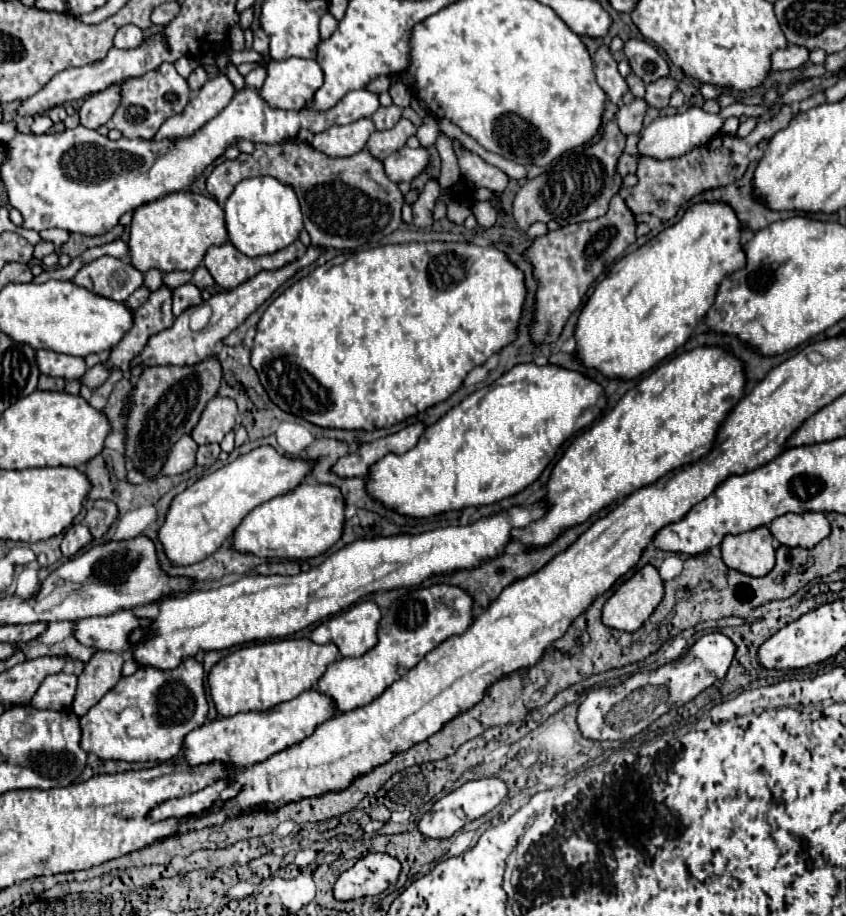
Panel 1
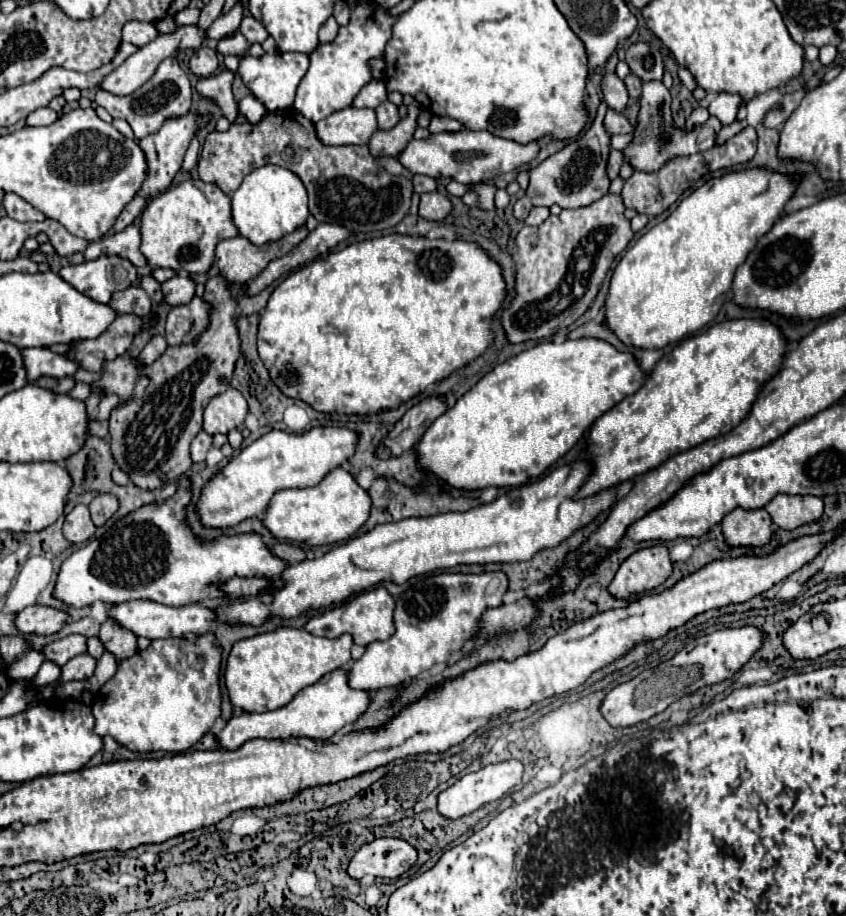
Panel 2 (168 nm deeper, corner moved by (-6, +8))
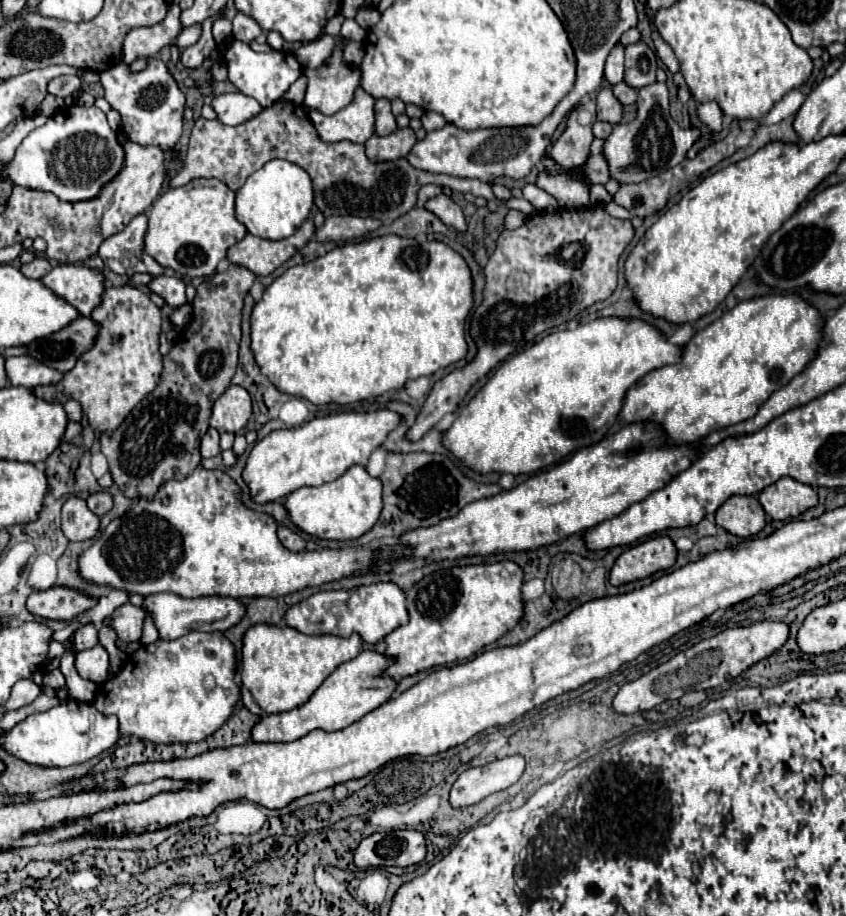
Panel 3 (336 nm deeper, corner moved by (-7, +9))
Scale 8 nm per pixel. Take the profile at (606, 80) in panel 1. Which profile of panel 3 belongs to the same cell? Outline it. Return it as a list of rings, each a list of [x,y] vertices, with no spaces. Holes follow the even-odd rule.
[[[610,87],[600,89],[598,99],[596,99],[596,111],[598,111],[598,121],[606,121],[610,125],[618,125],[620,123],[620,119],[622,119],[622,105],[612,95]]]

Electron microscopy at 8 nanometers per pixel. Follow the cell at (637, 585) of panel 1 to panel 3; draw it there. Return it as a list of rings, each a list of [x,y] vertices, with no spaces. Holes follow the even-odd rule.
[[[668,535],[646,539],[630,549],[626,549],[614,563],[610,571],[612,585],[624,585],[628,581],[644,579],[656,571],[670,569],[676,563],[676,547]]]

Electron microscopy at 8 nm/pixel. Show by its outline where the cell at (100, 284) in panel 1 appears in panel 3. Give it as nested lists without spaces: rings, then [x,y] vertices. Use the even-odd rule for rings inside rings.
[[[58,265],[46,277],[42,277],[42,285],[46,285],[54,295],[62,297],[66,303],[74,305],[82,317],[88,317],[100,303],[104,277],[100,271],[84,265]]]

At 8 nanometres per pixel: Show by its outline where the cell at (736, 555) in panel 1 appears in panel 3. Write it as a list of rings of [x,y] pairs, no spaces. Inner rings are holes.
[[[732,495],[716,511],[716,525],[746,539],[764,529],[766,515],[754,495]]]

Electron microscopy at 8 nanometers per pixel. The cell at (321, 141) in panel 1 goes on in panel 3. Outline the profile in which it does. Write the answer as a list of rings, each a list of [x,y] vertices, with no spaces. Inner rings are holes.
[[[358,87],[352,103],[342,111],[328,117],[310,109],[308,115],[320,139],[326,143],[336,143],[344,139],[352,143],[366,143],[374,135],[374,101],[374,97]]]

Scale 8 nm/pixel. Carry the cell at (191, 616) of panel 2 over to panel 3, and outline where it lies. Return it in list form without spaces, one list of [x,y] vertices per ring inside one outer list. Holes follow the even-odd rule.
[[[154,593],[144,599],[144,611],[154,615],[156,629],[162,639],[178,639],[190,631],[226,631],[234,627],[246,613],[246,607],[240,599],[220,597],[220,595],[204,595],[204,597],[178,597],[176,593]]]

